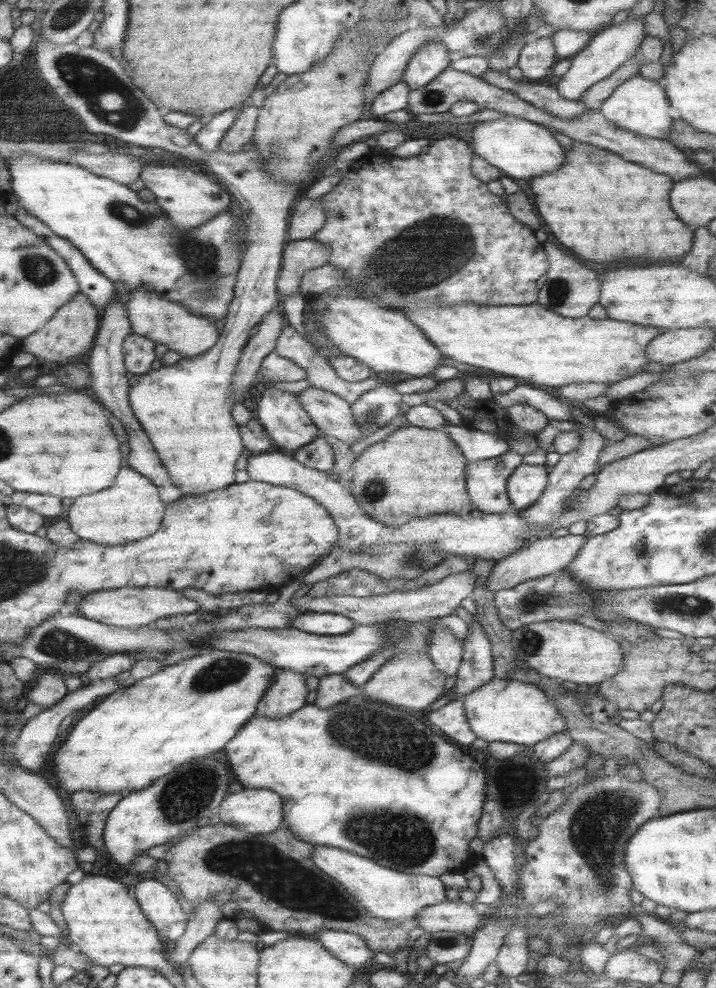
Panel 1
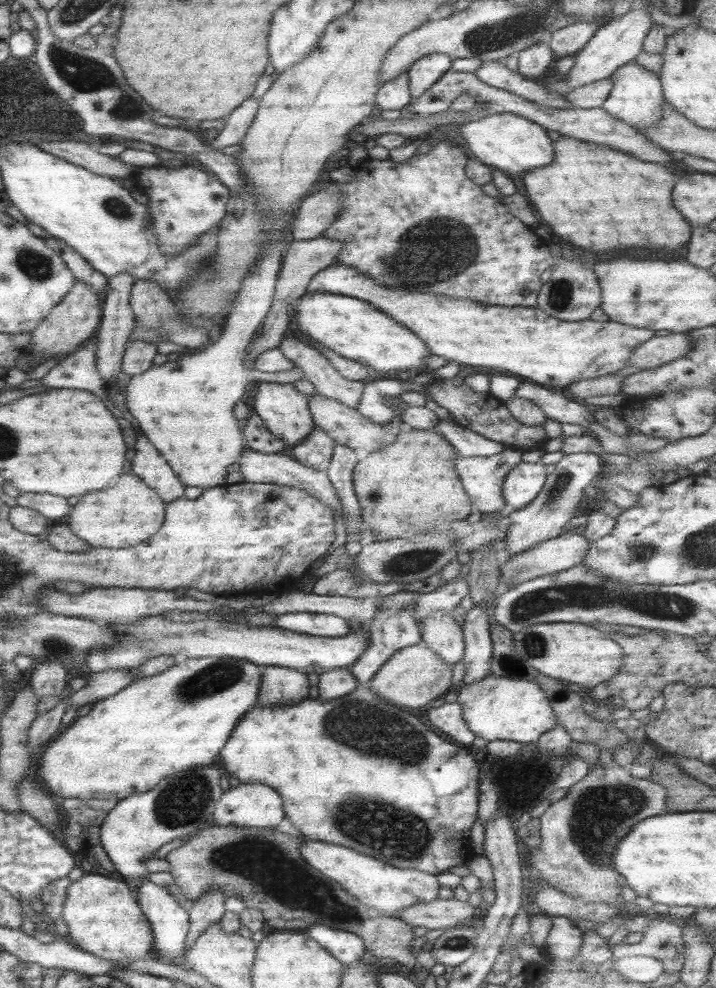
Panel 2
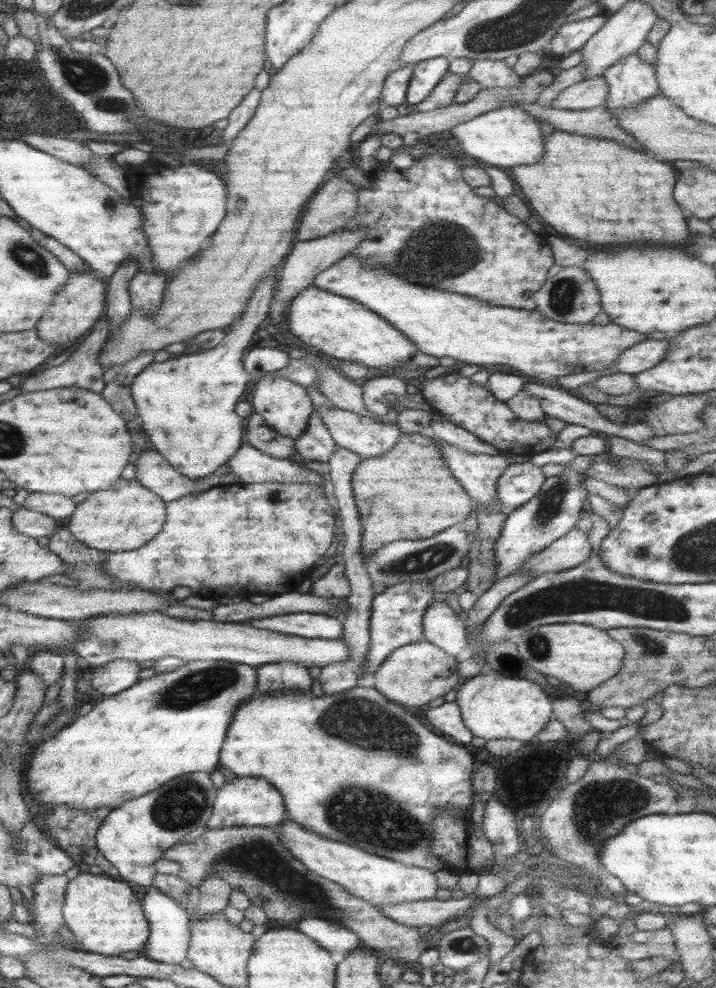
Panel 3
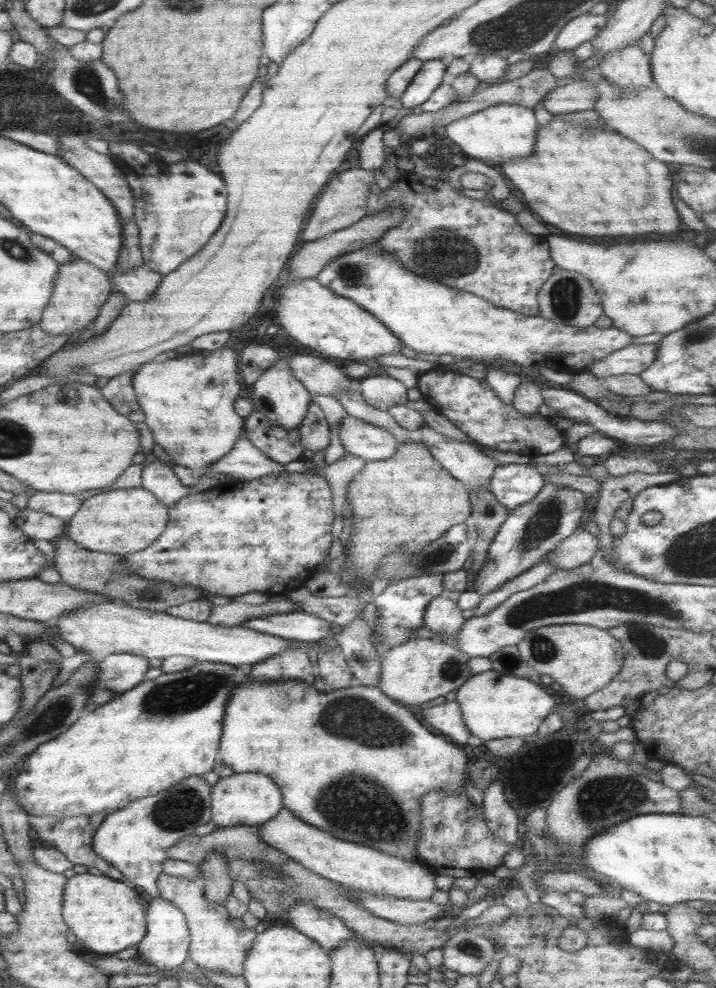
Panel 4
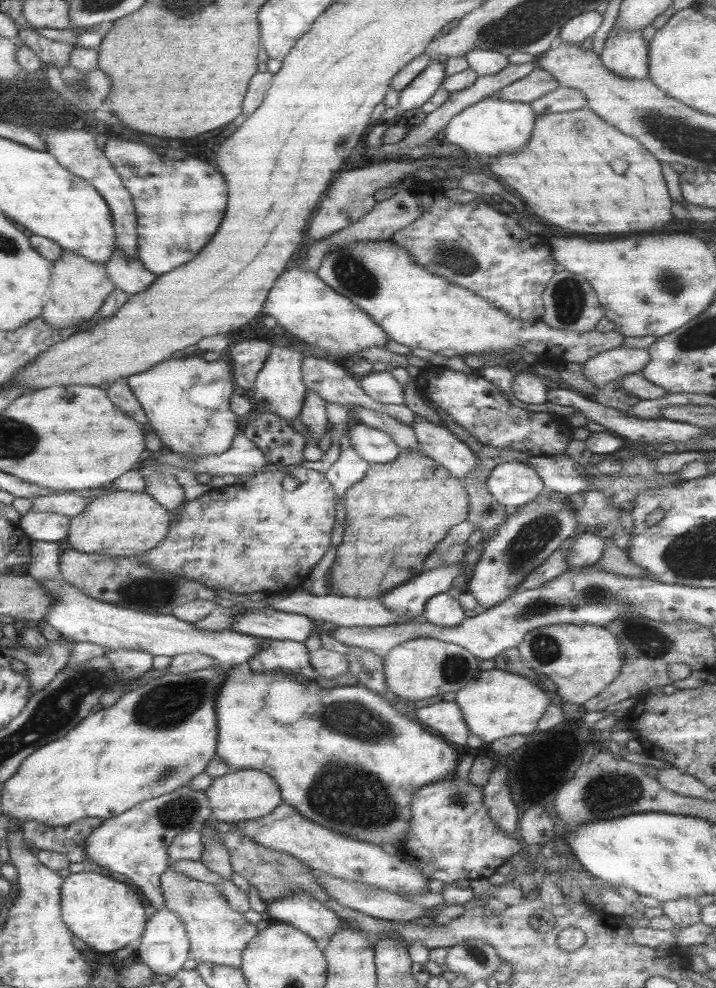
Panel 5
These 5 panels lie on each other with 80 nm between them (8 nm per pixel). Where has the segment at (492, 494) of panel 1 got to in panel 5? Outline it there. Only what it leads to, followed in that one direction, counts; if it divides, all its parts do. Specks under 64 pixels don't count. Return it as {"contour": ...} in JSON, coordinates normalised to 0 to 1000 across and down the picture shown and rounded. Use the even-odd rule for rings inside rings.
{"contour":[[[581,421],[573,432],[582,456],[616,472],[630,483],[644,486],[666,473],[669,464],[623,433],[608,431],[589,421]]]}

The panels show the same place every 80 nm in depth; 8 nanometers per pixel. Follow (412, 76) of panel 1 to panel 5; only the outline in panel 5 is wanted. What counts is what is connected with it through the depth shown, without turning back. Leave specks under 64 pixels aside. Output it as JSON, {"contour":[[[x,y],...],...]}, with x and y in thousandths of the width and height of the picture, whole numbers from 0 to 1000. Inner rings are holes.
{"contour":[[[610,61],[599,62],[599,65],[559,91],[557,102],[552,107],[556,115],[589,107],[605,97],[622,78],[619,65]]]}

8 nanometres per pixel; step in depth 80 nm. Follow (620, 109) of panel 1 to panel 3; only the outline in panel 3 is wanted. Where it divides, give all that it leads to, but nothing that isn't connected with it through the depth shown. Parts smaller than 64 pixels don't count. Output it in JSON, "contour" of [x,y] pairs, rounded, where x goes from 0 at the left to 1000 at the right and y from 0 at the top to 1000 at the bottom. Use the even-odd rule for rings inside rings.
{"contour":[[[888,53],[852,67],[839,78],[849,87],[848,110],[876,110],[922,93],[912,65],[895,62]]]}

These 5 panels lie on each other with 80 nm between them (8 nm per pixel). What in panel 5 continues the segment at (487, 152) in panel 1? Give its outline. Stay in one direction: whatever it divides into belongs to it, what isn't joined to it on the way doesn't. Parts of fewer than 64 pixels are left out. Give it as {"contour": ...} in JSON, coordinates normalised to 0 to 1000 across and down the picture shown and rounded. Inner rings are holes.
{"contour":[[[680,97],[634,115],[619,129],[619,142],[677,162],[698,156],[716,156],[721,152],[728,152],[739,142],[747,118],[749,115],[736,105]]]}

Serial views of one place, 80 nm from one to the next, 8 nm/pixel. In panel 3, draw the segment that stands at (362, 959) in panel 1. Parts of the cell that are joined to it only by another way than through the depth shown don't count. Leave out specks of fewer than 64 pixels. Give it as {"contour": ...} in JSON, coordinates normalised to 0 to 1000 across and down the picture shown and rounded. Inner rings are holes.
{"contour":[[[430,925],[420,928],[420,932],[413,935],[412,941],[441,953],[462,968],[465,974],[473,975],[487,965],[493,965],[506,959],[499,947],[487,941],[471,937],[471,935],[434,928]]]}

